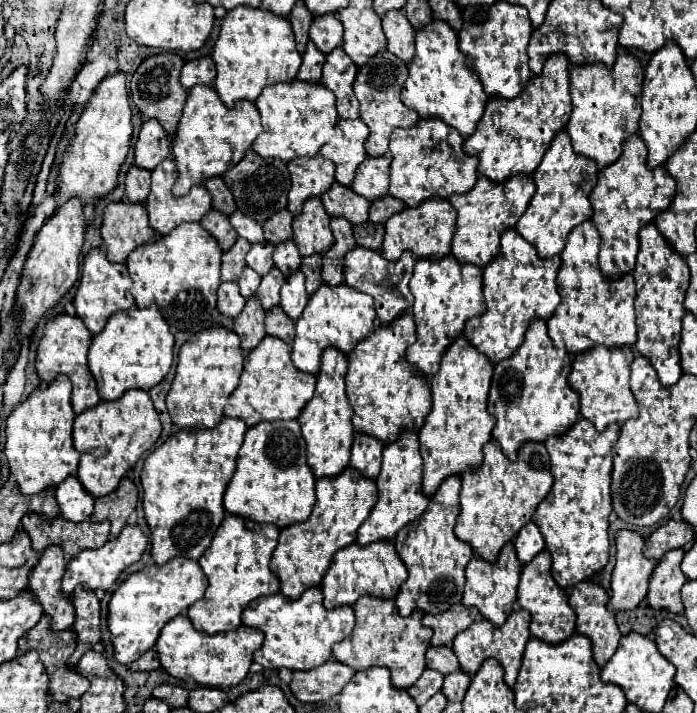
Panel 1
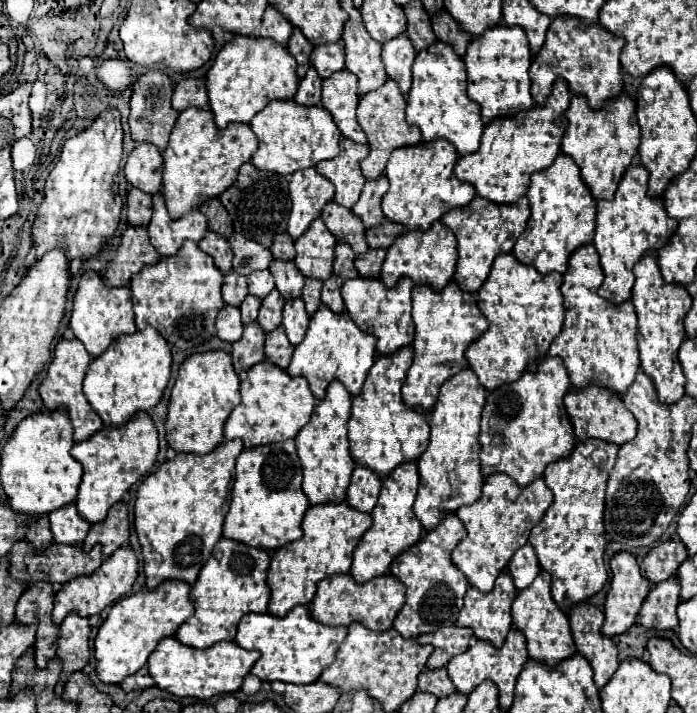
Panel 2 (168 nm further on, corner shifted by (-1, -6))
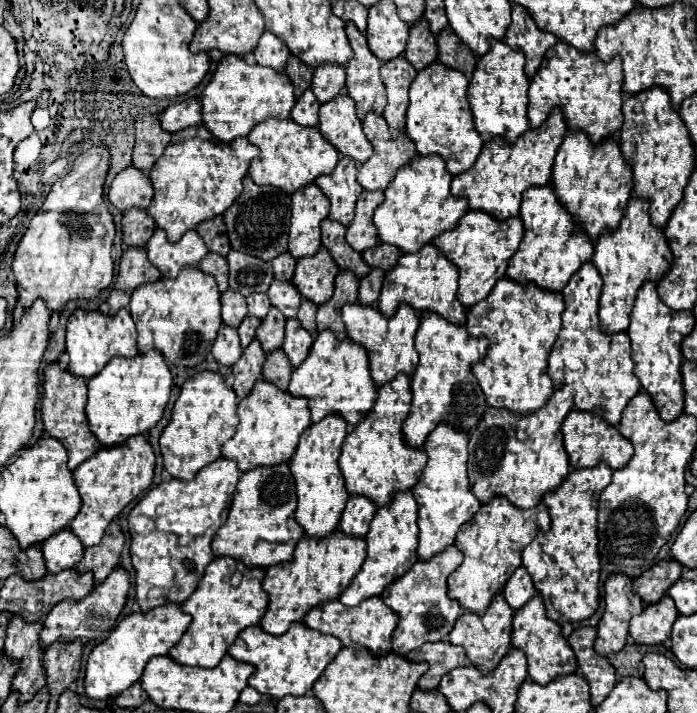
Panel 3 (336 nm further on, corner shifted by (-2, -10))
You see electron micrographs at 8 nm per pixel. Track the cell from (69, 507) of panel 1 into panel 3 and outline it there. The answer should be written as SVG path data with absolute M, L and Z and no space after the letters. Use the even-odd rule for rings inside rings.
M71 529L57 531L43 543L43 557L49 573L75 567L83 557L83 543Z

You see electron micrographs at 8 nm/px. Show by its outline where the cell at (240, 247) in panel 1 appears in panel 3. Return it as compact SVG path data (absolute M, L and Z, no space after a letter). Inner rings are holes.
M227 289L221 295L221 305L223 305L223 323L231 327L239 327L243 317L247 315L247 303L245 297L239 295L237 291Z

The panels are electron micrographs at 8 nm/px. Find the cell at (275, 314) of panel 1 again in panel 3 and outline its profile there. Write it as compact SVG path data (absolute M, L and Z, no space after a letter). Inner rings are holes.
M275 349L267 355L267 361L263 365L263 379L275 383L277 387L281 387L285 391L289 385L291 373L293 373L293 367L283 349Z

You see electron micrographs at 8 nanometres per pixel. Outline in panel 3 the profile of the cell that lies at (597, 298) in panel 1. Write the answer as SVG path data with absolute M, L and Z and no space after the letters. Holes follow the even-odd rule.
M583 263L579 271L573 273L563 289L565 311L563 327L549 355L547 373L555 387L567 385L573 391L575 407L581 411L591 411L617 425L623 409L639 393L639 379L635 379L635 361L631 359L631 343L627 333L605 333L599 327L599 295L601 295L601 275L595 265Z

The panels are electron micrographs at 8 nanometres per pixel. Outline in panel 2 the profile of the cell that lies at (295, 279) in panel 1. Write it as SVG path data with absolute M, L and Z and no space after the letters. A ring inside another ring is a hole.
M290 299L290 301L286 301L282 325L286 329L286 337L290 339L290 343L294 347L302 343L302 339L306 335L306 329L308 329L308 321L310 321L310 317L306 315L302 299Z

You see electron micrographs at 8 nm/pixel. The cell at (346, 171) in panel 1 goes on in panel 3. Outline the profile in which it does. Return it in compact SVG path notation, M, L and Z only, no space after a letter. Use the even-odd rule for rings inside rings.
M339 159L337 167L329 175L319 175L315 185L329 197L329 217L343 225L349 225L355 217L355 203L363 187L357 183L357 163L351 159Z

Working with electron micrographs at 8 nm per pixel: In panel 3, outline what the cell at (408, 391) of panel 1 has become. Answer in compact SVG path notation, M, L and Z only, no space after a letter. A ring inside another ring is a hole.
M399 373L393 381L379 387L375 407L371 407L367 419L363 419L359 427L353 427L343 441L339 467L343 471L347 491L369 497L377 507L383 507L387 501L391 501L395 491L411 489L419 481L423 465L427 463L427 453L419 447L407 445L401 431L411 405L409 383L409 375Z

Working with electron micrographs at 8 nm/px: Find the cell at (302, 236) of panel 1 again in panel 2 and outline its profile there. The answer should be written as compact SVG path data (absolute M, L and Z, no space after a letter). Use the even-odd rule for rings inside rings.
M318 217L308 231L296 239L296 267L302 271L304 277L326 281L332 275L334 263L334 235L326 231L326 225Z

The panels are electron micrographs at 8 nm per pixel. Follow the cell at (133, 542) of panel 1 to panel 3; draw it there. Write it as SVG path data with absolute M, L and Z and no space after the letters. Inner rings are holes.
M117 567L115 571L111 571L111 575L99 583L87 597L83 597L81 601L63 601L57 603L49 615L43 621L43 631L41 631L41 645L49 647L53 641L71 641L71 639L105 639L105 635L109 635L109 631L115 627L117 617L127 601L127 593L131 587L131 579L129 579L129 571L123 567Z

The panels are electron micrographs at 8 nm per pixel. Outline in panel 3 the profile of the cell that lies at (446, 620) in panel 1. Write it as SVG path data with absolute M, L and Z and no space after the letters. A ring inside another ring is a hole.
M439 641L439 643L425 643L421 649L411 651L407 659L429 663L429 671L419 679L419 687L427 691L427 689L435 689L447 671L461 667L467 655L463 647L447 643L447 641Z

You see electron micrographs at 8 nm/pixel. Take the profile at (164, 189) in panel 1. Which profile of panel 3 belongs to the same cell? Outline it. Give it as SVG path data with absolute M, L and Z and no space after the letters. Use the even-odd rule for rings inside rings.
M157 227L147 243L147 257L151 263L155 263L163 277L177 277L181 267L197 265L207 253L207 245L203 239L199 239L195 229L187 231L179 243L171 243L165 231Z

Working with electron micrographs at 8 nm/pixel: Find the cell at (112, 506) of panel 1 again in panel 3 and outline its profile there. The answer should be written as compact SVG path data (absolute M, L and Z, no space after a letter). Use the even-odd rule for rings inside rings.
M113 521L107 527L107 533L103 535L101 543L87 547L83 559L77 563L79 573L93 571L95 573L95 585L99 585L117 565L121 557L121 549L125 545L125 535L117 521Z

